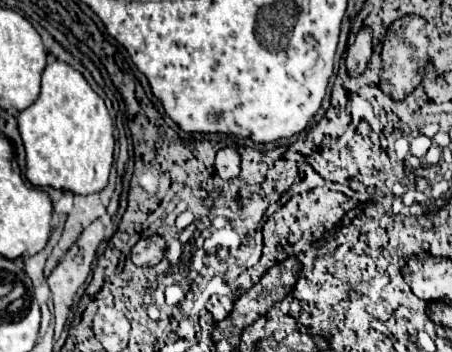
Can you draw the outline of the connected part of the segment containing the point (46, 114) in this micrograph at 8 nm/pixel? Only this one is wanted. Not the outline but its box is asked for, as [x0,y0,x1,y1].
[19,60,113,194]

